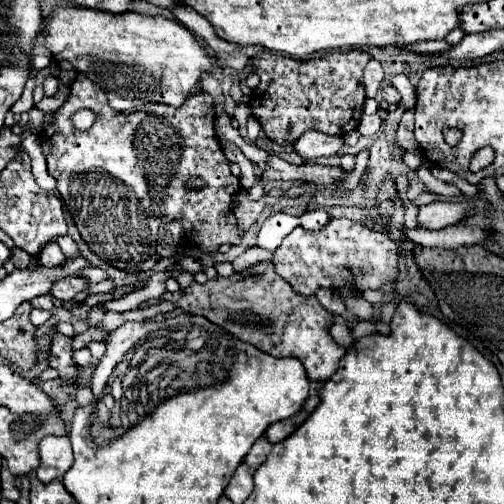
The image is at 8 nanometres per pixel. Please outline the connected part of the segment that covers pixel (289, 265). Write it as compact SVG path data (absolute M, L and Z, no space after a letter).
M331 218L329 224L319 232L307 232L297 226L273 252L273 262L277 274L283 276L293 286L293 290L303 296L315 294L319 286L349 286L357 292L367 288L377 290L399 276L395 240L363 222L353 222L349 218Z

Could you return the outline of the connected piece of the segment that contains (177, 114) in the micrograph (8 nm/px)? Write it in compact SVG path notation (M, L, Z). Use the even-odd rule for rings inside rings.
M77 74L71 84L71 94L65 104L53 114L53 124L41 130L41 146L47 158L49 174L57 180L57 192L61 194L67 210L71 212L83 240L93 252L109 260L113 266L123 270L153 270L159 256L155 252L157 228L169 220L183 220L183 234L189 234L189 242L199 246L203 252L215 252L221 244L239 244L241 236L237 226L223 222L231 210L235 194L239 192L239 178L231 174L229 160L225 158L221 144L215 136L215 104L207 92L197 92L185 98L179 108L169 104L153 104L151 112L115 112L107 96L93 80L85 74ZM79 108L95 112L95 124L81 132L73 126L71 116ZM203 178L205 186L197 190L187 188L187 180Z

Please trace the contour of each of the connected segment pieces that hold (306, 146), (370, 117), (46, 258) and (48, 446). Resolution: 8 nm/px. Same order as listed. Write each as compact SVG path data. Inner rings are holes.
M317 130L305 132L295 142L295 150L305 160L313 160L313 158L319 158L319 156L339 156L343 146L345 146L343 136L329 136L329 134L317 132Z
M363 114L361 122L357 126L357 130L361 132L361 136L375 136L381 128L381 118L377 114Z
M47 244L43 250L41 250L41 254L39 254L39 264L41 266L53 266L53 264L61 264L61 260L65 260L65 256L63 256L63 252L61 252L61 248L57 246L57 244Z
M45 436L39 442L39 454L41 454L41 466L37 468L37 478L43 484L63 478L63 474L73 464L71 442L67 436Z

